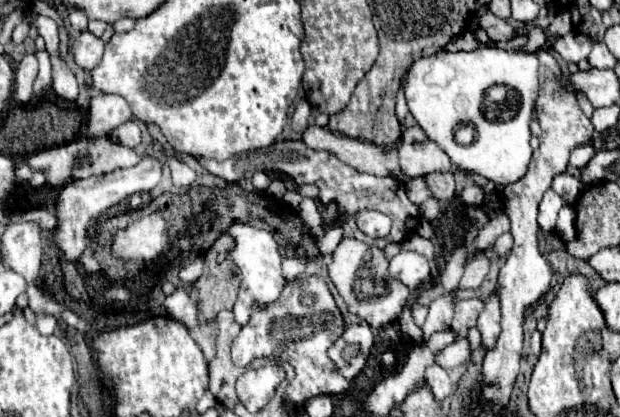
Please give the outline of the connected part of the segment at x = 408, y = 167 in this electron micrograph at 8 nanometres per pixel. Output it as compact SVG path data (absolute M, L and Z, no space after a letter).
M431 140L419 142L419 144L399 144L399 160L401 160L401 170L415 178L415 176L425 176L429 172L449 172L453 170L453 162L449 156Z

